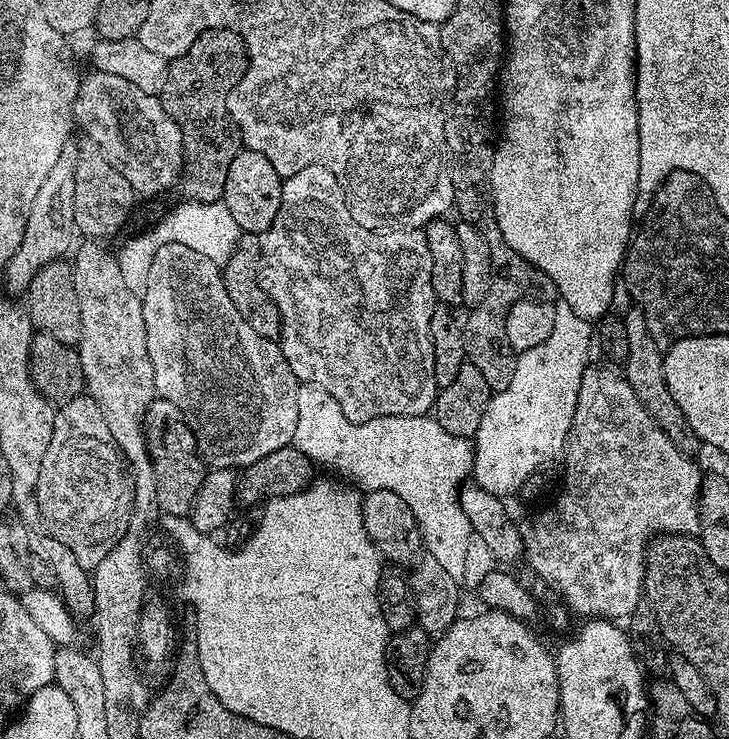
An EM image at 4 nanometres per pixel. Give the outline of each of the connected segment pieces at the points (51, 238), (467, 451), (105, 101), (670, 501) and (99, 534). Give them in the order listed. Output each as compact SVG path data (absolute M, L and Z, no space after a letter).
M69 138L66 146L62 146L62 154L58 154L58 159L55 160L54 167L50 169L50 174L46 174L46 179L34 197L34 203L30 205L30 214L26 218L26 230L22 234L22 242L18 246L18 250L14 250L14 254L2 268L4 284L9 288L5 289L9 293L27 293L34 274L50 262L65 259L73 247L72 236L74 237L76 232L74 174L78 166L79 149L79 143L75 139Z
M300 384L298 390L298 426L294 426L294 438L291 447L297 448L302 454L306 454L306 458L310 458L313 465L329 464L336 472L341 472L345 481L351 482L357 489L363 490L365 493L374 490L394 490L394 494L398 494L398 498L402 498L402 502L406 502L406 506L410 506L410 510L414 510L414 518L420 527L420 539L423 547L426 549L427 555L432 556L457 581L463 581L463 576L468 572L468 547L471 546L472 540L474 544L474 529L470 526L470 522L466 518L466 514L460 505L460 489L462 485L472 476L472 457L474 455L474 444L469 437L455 436L450 434L450 430L442 430L442 426L431 415L423 416L379 416L373 420L348 420L346 414L342 414L342 406L338 406L338 402L334 402L334 398L330 398L330 394L326 394L326 390L322 390L322 386L314 386L313 384Z
M95 70L89 71L89 76L85 75L81 79L78 86L78 94L74 98L74 106L72 107L72 118L77 129L84 131L83 135L89 140L98 142L98 146L102 150L102 154L106 154L106 158L118 170L118 174L122 174L122 178L126 178L126 182L130 182L130 186L136 192L137 197L156 196L159 192L164 192L168 187L175 185L179 181L184 171L184 147L182 146L182 130L178 130L178 126L174 122L174 118L170 118L170 114L166 114L166 110L160 104L159 95L151 96L146 94L146 90L138 90L138 86L134 86L130 82L126 82L126 78L117 78L115 74L106 74Z
M589 366L582 374L582 386L578 386L578 402L574 406L574 418L570 422L570 430L564 439L564 481L560 484L560 493L556 501L549 508L544 508L529 524L521 523L520 542L522 545L523 557L532 566L533 570L541 576L548 584L553 584L560 591L560 596L565 600L563 603L569 609L580 615L580 618L595 618L597 620L610 620L613 622L627 621L630 614L640 603L644 595L644 555L648 553L650 541L661 535L671 534L674 536L695 536L700 535L700 485L702 483L702 471L695 463L693 457L680 452L670 438L666 438L666 430L654 422L654 418L646 410L644 403L634 394L634 390L624 379L619 371L611 372L608 368L596 368Z
M81 394L56 408L54 434L50 434L50 446L46 446L46 458L42 458L42 470L38 474L38 506L40 519L47 531L65 543L67 555L84 569L91 570L118 546L126 534L134 502L133 471L124 457L124 451L114 442L110 426L102 418L91 396Z

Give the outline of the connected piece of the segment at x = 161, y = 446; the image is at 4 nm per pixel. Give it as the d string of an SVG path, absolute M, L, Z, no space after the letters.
M154 399L144 415L144 434L148 438L148 453L154 466L154 478L158 490L158 506L171 516L188 516L192 511L192 503L204 481L206 465L196 450L196 439L189 428L187 420L181 417L178 406L169 400Z

